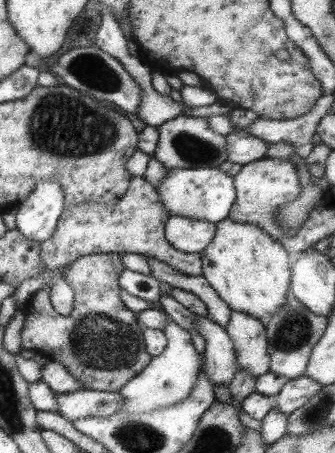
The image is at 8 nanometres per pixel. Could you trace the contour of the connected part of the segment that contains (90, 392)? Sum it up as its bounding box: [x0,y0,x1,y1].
[54,388,123,422]

